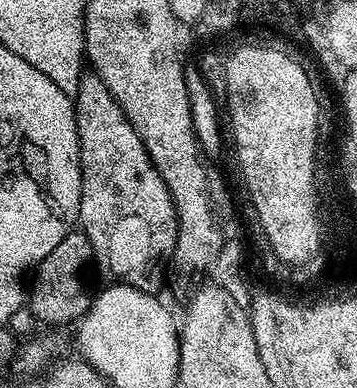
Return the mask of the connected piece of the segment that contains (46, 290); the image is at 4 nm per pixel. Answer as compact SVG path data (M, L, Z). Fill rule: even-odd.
M74 229L47 253L43 262L37 264L33 279L33 288L27 291L27 307L41 323L76 324L85 318L93 303L93 295L89 291L89 267L94 266L93 246L84 231Z

